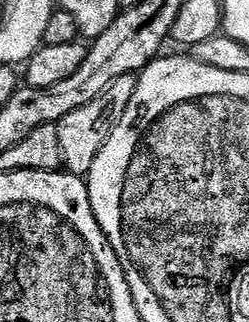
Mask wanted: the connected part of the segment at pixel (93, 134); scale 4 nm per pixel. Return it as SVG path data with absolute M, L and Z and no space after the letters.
M128 73L123 79L115 79L103 95L91 99L91 103L83 103L79 111L71 111L71 115L63 115L63 119L57 122L57 134L59 135L59 151L61 152L61 164L64 172L73 173L82 179L88 178L91 167L95 167L95 159L99 151L107 143L111 131L123 119L123 111L127 111L127 103L131 103L131 95L135 95L138 74Z

